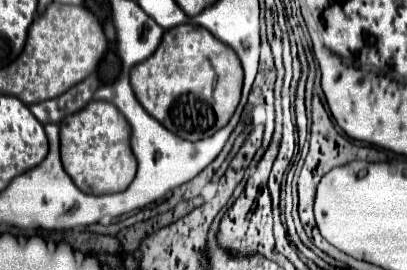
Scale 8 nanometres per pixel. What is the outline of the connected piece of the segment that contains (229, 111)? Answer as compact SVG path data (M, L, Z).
M194 23L168 29L154 55L138 63L130 73L140 105L158 123L188 141L206 139L230 121L240 103L242 81L244 71L234 49Z

